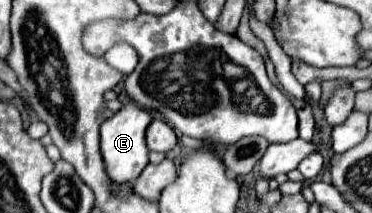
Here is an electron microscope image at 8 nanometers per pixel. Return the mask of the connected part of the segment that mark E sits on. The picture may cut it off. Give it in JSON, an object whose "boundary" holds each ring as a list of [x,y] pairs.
{"boundary":[[[129,102],[115,116],[101,124],[101,156],[105,162],[105,172],[115,184],[133,182],[149,164],[149,150],[145,146],[145,128],[149,122],[151,114],[139,104]]]}

